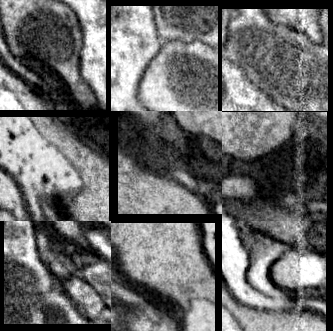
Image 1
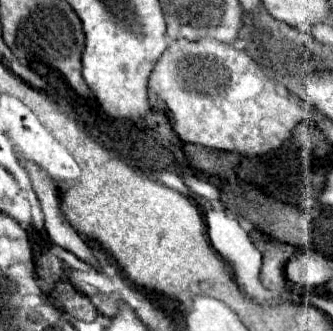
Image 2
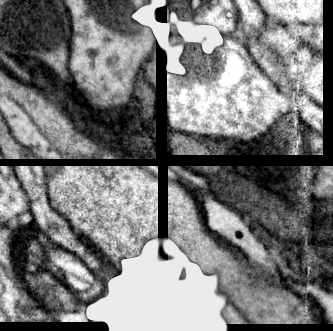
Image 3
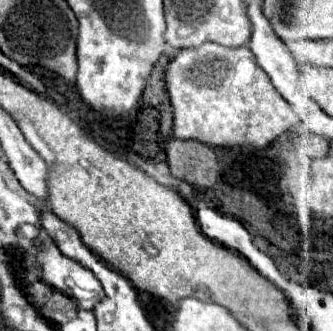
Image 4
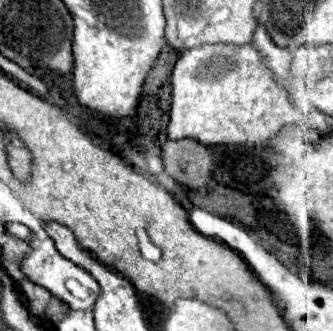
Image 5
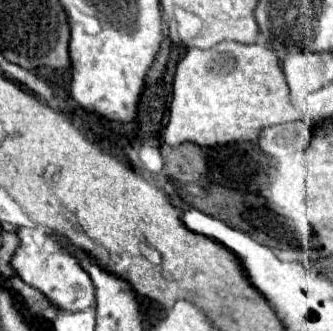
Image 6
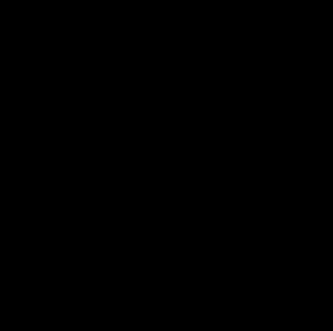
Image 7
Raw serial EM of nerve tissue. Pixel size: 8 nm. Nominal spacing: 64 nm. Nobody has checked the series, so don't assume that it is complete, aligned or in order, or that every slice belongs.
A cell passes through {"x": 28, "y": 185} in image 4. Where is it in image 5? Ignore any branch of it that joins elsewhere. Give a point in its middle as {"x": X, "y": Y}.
{"x": 19, "y": 158}

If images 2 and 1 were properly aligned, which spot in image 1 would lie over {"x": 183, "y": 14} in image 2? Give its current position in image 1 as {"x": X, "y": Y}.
{"x": 179, "y": 19}

